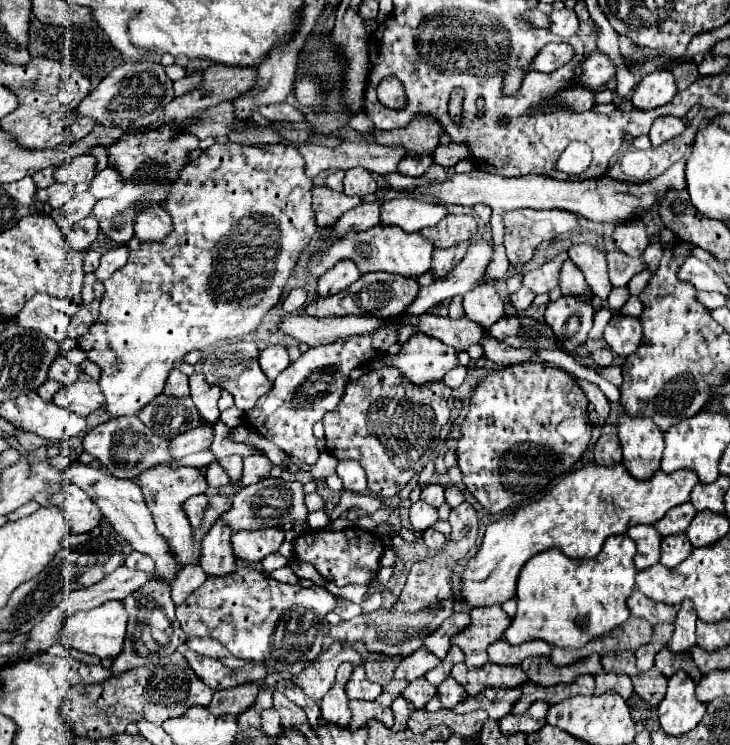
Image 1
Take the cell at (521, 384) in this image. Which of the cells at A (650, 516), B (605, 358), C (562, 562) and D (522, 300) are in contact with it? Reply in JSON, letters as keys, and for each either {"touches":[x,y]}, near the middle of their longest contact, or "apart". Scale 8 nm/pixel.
{"A":{"touches":[548,491]},"B":"apart","C":"apart","D":"apart"}

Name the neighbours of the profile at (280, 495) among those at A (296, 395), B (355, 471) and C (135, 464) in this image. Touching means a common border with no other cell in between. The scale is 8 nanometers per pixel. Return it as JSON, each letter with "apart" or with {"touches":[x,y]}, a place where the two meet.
{"A":"apart","B":"apart","C":"apart"}

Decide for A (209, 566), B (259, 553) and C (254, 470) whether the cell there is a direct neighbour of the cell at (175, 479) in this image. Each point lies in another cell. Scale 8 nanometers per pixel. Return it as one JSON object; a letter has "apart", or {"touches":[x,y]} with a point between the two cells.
{"A":{"touches":[200,553]},"B":"apart","C":"apart"}

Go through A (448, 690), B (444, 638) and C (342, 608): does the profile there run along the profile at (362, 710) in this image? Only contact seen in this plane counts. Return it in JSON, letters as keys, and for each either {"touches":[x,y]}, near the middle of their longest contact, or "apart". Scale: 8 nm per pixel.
{"A":"apart","B":"apart","C":"apart"}

